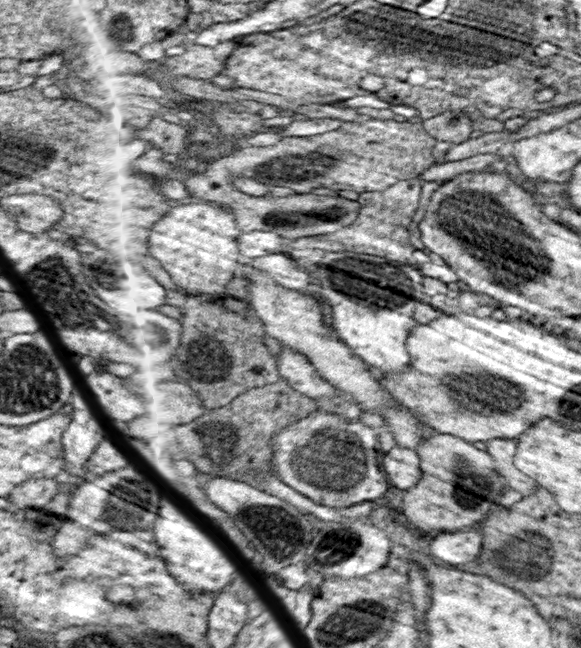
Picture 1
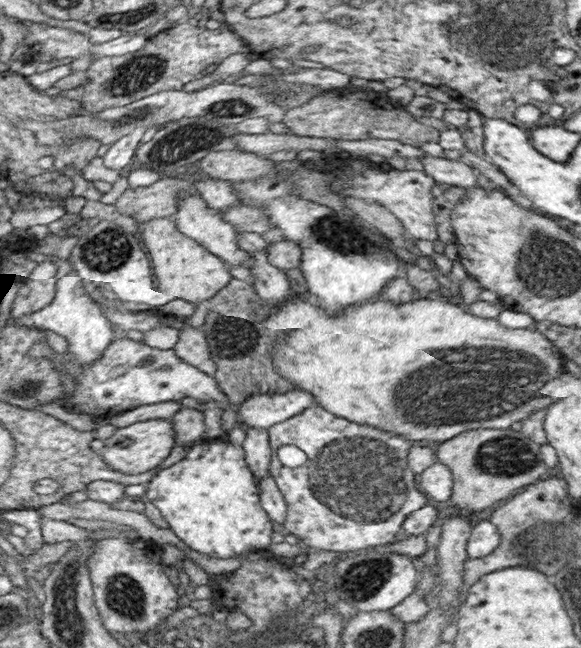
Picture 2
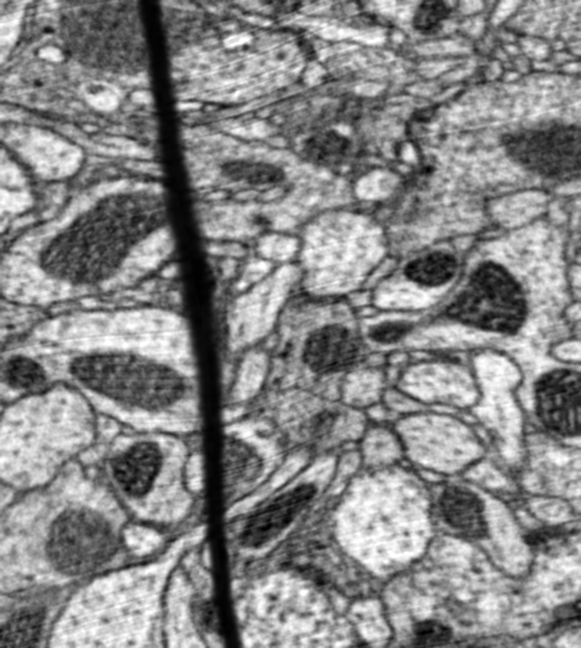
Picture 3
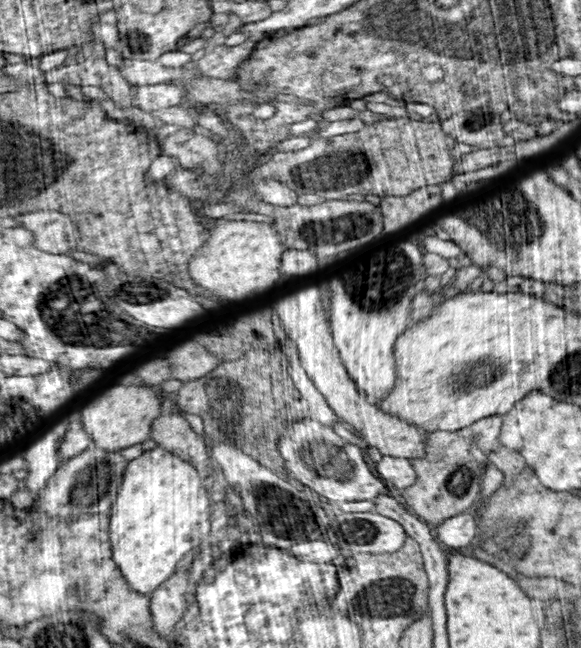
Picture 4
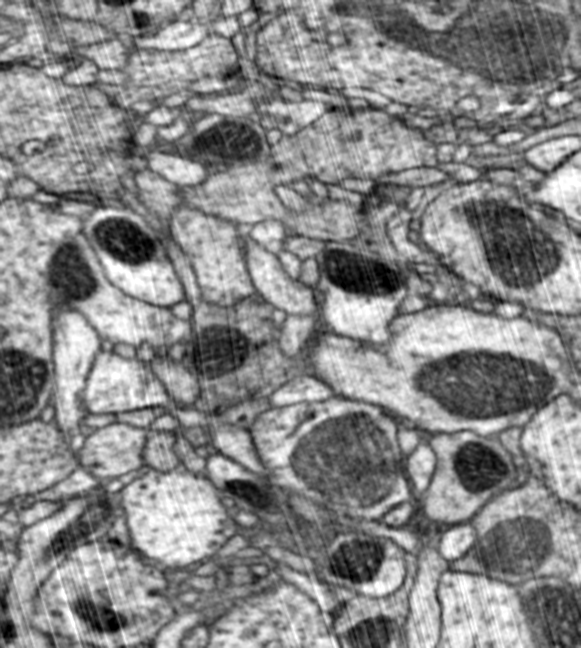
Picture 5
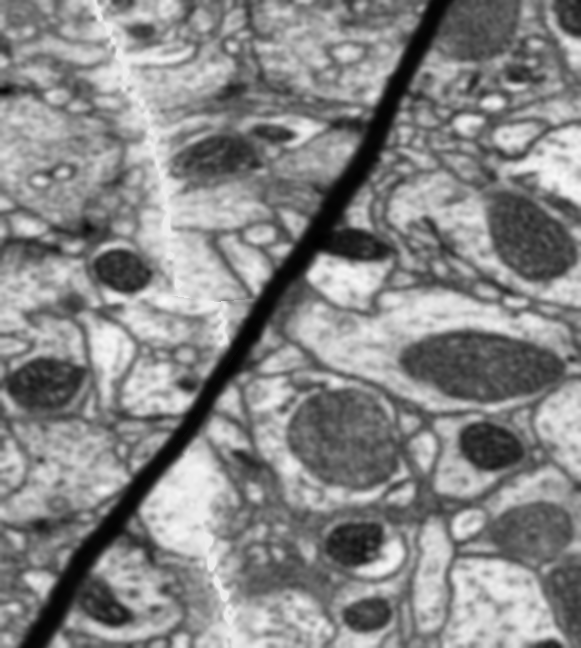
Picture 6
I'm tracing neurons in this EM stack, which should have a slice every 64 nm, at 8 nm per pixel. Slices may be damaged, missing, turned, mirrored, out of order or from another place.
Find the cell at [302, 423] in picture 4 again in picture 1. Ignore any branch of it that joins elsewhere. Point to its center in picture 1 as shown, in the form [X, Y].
[339, 463]

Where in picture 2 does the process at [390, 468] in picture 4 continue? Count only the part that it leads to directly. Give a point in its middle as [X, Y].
[435, 479]

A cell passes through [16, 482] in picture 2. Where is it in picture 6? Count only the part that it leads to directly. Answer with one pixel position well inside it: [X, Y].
[73, 459]

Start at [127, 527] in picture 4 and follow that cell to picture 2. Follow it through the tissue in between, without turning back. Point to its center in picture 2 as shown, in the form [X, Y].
[210, 499]

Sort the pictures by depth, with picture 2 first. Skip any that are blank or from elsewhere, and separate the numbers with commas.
2, 6, 5, 3, 1, 4

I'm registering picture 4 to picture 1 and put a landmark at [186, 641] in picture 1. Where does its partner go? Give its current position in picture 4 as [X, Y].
[135, 631]

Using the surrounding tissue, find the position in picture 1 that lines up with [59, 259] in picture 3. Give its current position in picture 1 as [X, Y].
[537, 263]

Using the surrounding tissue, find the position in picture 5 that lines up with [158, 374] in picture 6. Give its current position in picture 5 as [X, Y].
[119, 368]

